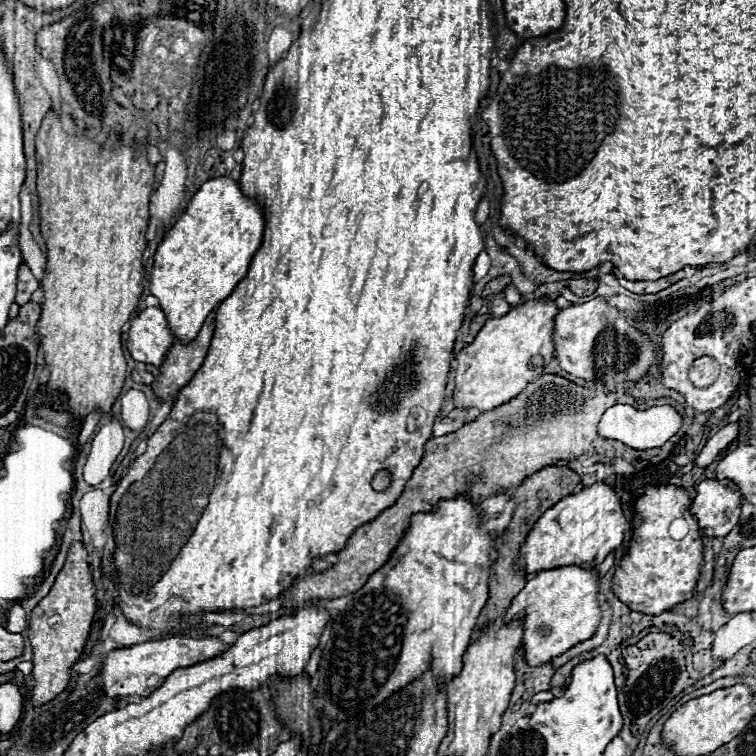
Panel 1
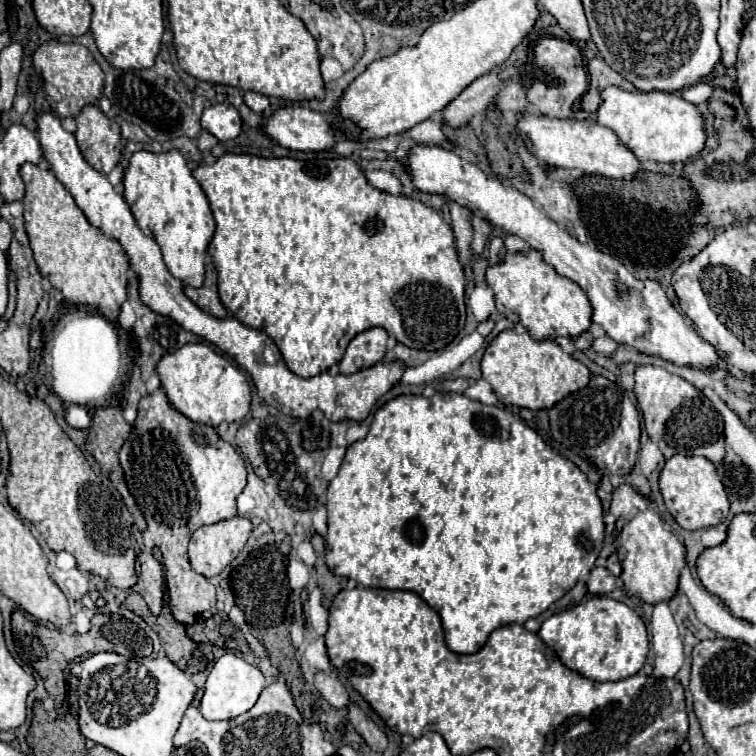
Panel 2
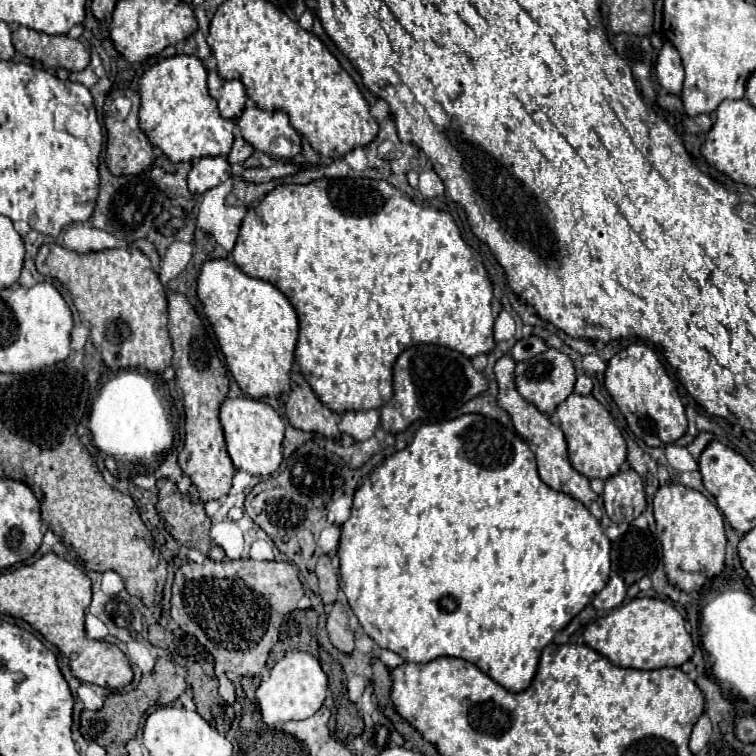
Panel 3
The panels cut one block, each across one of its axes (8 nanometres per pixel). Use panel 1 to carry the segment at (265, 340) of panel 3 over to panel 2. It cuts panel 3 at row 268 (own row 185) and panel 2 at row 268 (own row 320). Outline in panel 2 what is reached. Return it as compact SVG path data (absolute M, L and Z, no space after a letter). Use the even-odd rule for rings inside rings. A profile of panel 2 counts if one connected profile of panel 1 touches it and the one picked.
M138 150L130 156L128 168L124 172L124 200L128 202L128 206L132 208L132 214L140 226L140 230L146 236L152 236L156 240L156 244L162 250L164 256L164 264L170 270L172 276L176 276L178 280L182 280L182 284L200 288L200 284L204 282L204 258L206 258L206 248L208 242L214 236L214 218L212 218L212 210L208 204L208 198L204 194L204 190L200 188L200 184L194 180L184 156L178 150L170 150L170 152L148 152L148 150Z

